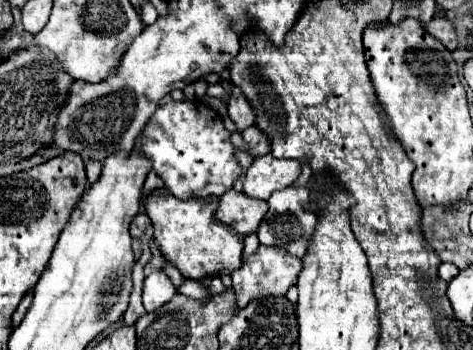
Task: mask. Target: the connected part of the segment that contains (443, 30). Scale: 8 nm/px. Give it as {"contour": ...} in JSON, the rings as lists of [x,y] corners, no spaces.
{"contour":[[[433,17],[433,19],[425,25],[425,31],[427,31],[429,35],[433,35],[435,39],[439,39],[449,51],[457,49],[455,29],[453,29],[453,25],[451,25],[445,17]]]}

